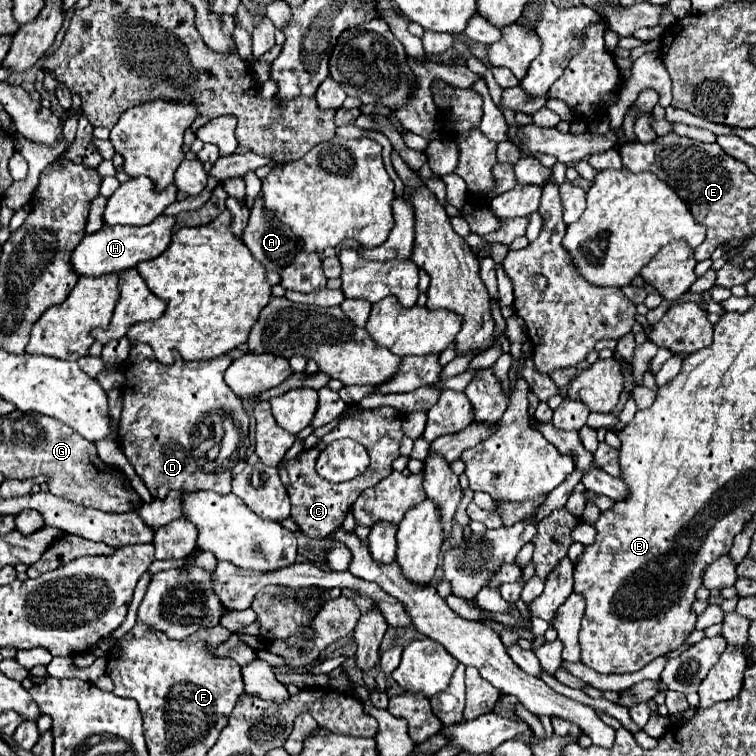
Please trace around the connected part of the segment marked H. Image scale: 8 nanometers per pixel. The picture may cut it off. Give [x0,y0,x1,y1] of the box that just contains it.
[71,216,175,276]

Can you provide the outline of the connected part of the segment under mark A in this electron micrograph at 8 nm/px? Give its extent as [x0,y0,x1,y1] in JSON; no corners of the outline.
[243,194,327,292]

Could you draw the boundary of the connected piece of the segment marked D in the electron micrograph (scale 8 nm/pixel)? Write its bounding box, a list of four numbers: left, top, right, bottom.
[117,342,250,498]

